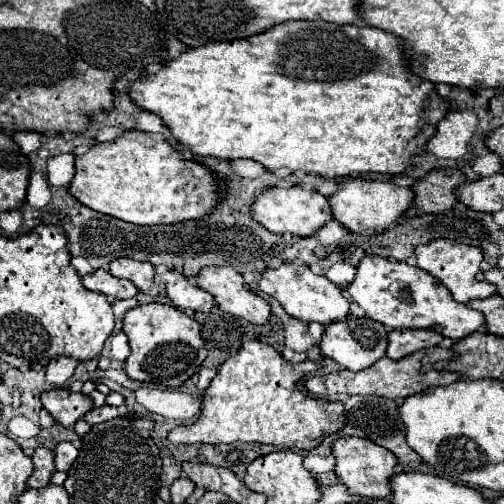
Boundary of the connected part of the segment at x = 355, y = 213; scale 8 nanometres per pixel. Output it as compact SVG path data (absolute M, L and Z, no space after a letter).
M349 179L341 183L339 191L329 197L333 219L345 225L349 231L359 235L377 235L383 229L391 229L399 217L413 205L415 193L409 187L399 187L393 181L367 181L367 179Z

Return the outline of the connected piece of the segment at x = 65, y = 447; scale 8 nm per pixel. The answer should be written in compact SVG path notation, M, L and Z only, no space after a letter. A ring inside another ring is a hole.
M61 443L55 447L55 469L57 471L67 471L75 459L77 459L77 449L73 443Z

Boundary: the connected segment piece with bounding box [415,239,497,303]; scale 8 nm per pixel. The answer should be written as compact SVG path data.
M435 239L431 243L415 247L415 255L417 255L417 265L423 271L437 277L451 291L453 299L459 301L459 303L467 303L467 301L473 301L473 299L485 299L485 297L497 293L495 285L477 281L479 263L483 261L483 253L477 247L461 245L461 243L453 241L453 239Z

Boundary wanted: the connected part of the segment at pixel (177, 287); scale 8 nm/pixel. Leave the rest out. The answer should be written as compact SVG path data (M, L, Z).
M167 271L163 275L155 275L155 281L165 283L167 297L179 309L193 309L193 311L209 313L217 305L215 297L211 293L207 293L201 287L197 287L195 283L191 283L179 271Z

